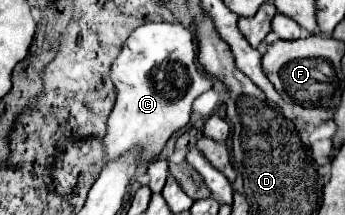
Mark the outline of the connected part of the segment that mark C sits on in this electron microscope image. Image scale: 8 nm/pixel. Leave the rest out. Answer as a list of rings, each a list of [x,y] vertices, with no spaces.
[[[146,23],[138,27],[112,65],[112,81],[118,97],[108,117],[106,159],[122,155],[130,147],[142,151],[140,161],[154,159],[168,137],[188,125],[194,99],[212,89],[212,79],[198,63],[196,35],[182,23]]]

